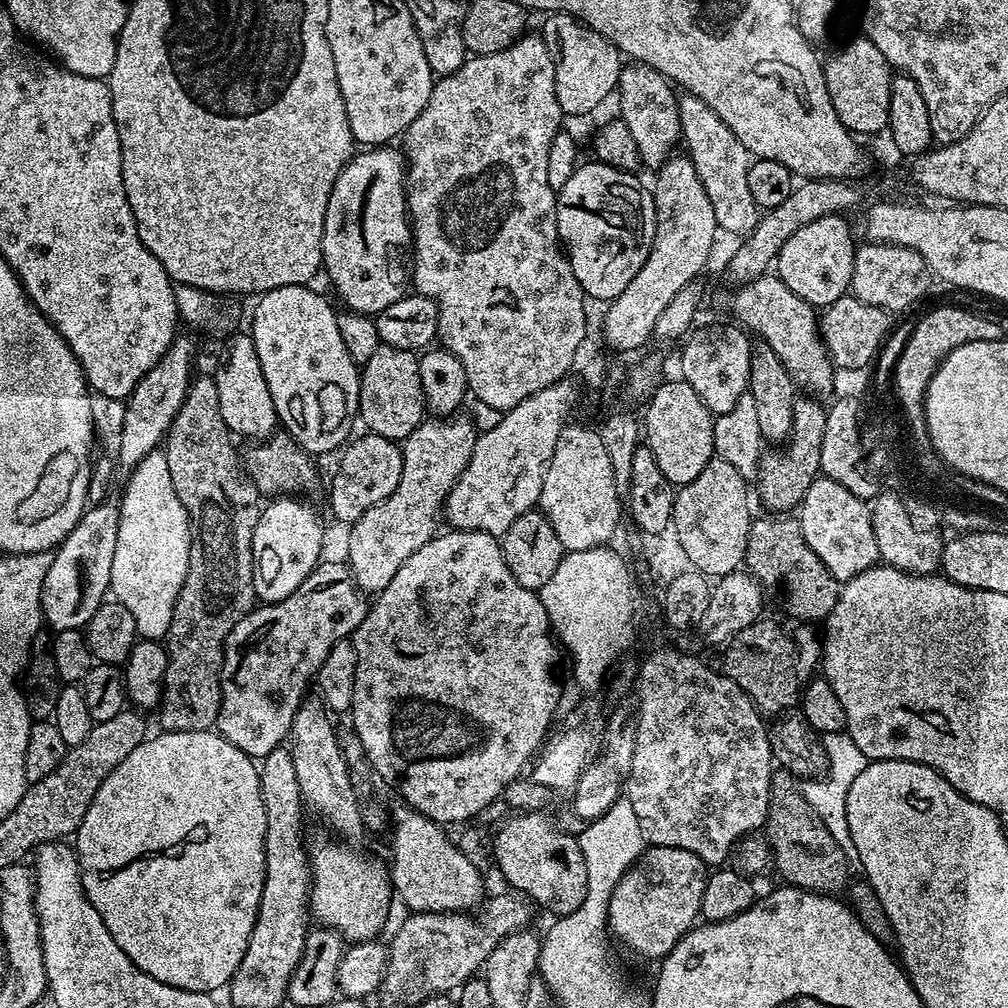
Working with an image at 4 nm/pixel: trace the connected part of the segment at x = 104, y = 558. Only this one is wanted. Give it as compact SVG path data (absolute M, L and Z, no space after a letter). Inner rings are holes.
M107 498L100 504L92 504L80 517L74 530L70 530L70 534L60 543L60 547L55 549L50 570L46 570L46 582L42 586L40 603L42 620L47 627L49 624L56 632L83 629L90 622L94 610L98 610L98 606L105 603L112 586L110 566L114 566L114 549L118 546L119 514L120 506L115 499Z

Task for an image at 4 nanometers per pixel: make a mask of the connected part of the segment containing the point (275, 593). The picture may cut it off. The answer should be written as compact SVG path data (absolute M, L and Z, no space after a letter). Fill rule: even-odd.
M287 496L269 499L263 505L252 539L252 581L257 601L277 604L282 598L290 598L290 594L294 594L294 590L298 590L321 563L324 524L304 500L307 499Z

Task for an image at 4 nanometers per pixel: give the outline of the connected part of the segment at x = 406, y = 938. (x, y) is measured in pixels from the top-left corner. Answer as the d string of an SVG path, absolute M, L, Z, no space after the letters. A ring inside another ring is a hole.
M519 895L516 896L494 897L492 905L481 916L476 917L463 912L412 912L404 928L398 929L396 937L387 945L388 969L385 970L382 985L383 994L388 995L396 1004L420 1006L431 996L455 993L467 980L473 979L483 969L486 958L495 950L498 941L512 932L529 927L529 905Z

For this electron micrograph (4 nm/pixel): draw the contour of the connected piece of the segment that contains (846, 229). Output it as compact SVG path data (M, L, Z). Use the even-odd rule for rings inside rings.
M843 215L818 218L814 222L806 222L802 230L794 230L786 242L782 242L782 250L774 261L775 275L798 298L802 298L813 308L823 310L829 304L838 302L838 298L849 295L854 274L854 258L857 241L852 241L852 228Z

